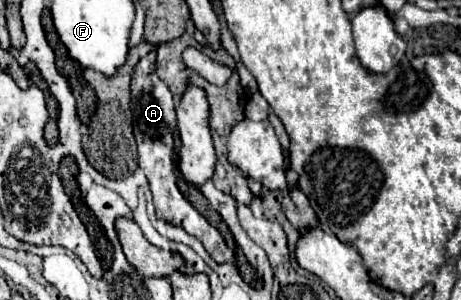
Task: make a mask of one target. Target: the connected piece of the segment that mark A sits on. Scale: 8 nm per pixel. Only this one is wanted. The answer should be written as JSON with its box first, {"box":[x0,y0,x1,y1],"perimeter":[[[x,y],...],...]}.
{"box":[131,51,235,263],"perimeter":[[[151,51],[135,67],[135,73],[131,79],[131,111],[133,111],[133,135],[137,139],[137,149],[139,149],[137,161],[149,179],[157,217],[175,227],[185,229],[193,237],[197,237],[203,243],[205,251],[217,263],[227,263],[227,261],[233,263],[235,261],[233,251],[225,245],[219,231],[215,227],[211,227],[207,223],[207,219],[195,211],[195,207],[181,195],[181,191],[177,187],[175,165],[173,165],[173,133],[171,133],[171,131],[175,131],[175,125],[177,125],[175,101],[173,101],[173,95],[167,89],[167,85],[153,73],[155,73],[155,51]]]}

